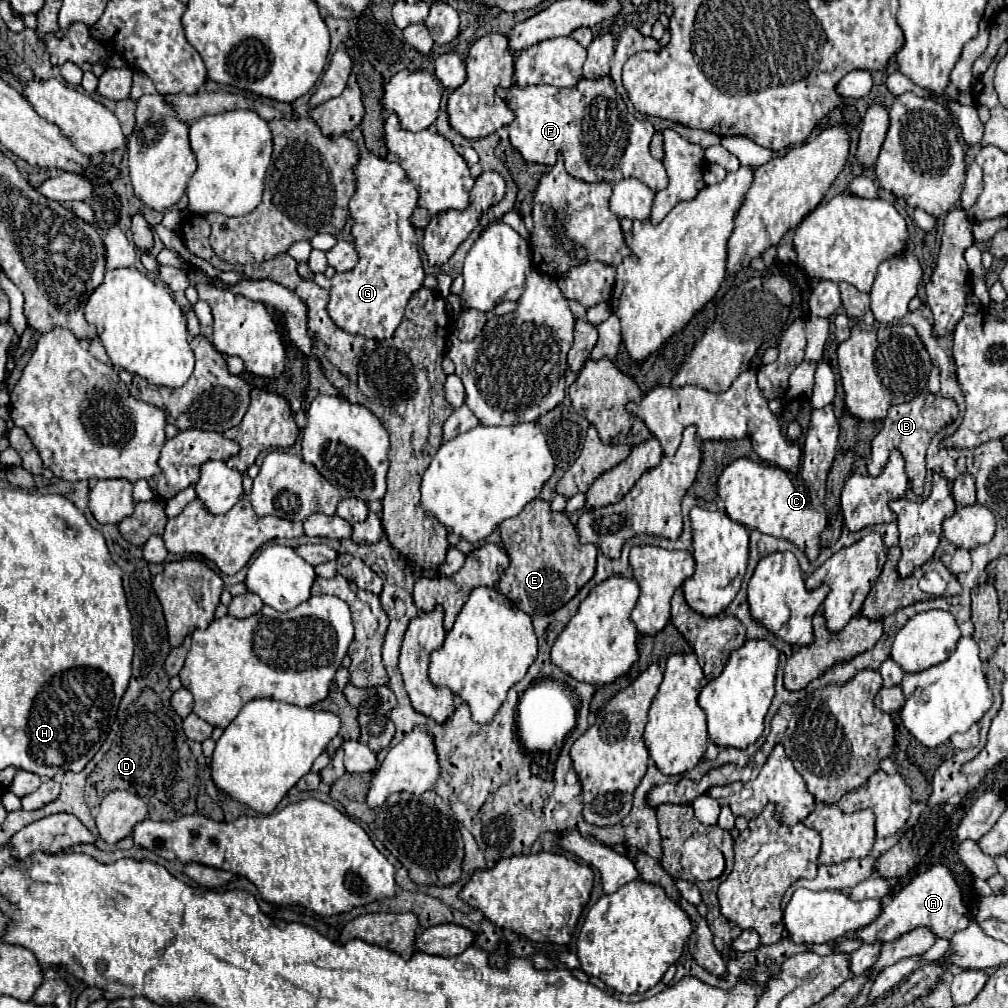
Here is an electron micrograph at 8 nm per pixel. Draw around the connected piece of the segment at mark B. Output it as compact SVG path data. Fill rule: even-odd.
M918 395L910 403L896 405L896 407L892 405L884 419L882 431L872 441L872 463L868 463L868 473L872 477L878 477L888 463L888 455L894 449L898 449L906 461L906 473L908 473L914 495L922 495L924 477L926 477L926 465L924 465L926 449L928 449L932 437L936 433L940 433L946 425L950 425L956 415L958 415L956 403L952 399L944 399L944 397L936 397L936 395Z

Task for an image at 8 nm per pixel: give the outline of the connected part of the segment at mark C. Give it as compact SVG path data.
M832 405L812 411L808 427L808 449L802 449L800 469L796 475L776 467L760 465L750 459L740 459L728 465L718 477L718 497L724 501L726 515L744 525L746 529L756 529L764 535L780 537L792 541L808 561L814 561L820 551L820 533L826 527L826 475L838 451L838 421L834 417Z

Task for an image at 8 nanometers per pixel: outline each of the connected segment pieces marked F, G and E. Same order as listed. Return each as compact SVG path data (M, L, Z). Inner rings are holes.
M602 77L600 81L584 81L570 89L558 89L550 85L534 85L528 89L516 89L516 85L508 89L496 89L496 95L502 97L508 105L508 109L514 113L514 121L506 125L510 135L510 145L518 149L522 159L526 163L538 163L538 165L554 165L556 153L564 155L566 171L580 181L586 183L616 183L626 177L640 179L646 183L652 191L660 191L668 185L666 169L662 161L656 161L650 155L650 139L654 135L654 127L648 121L638 121L634 115L630 115L626 103L622 97L618 97L616 87L612 85L610 77ZM586 119L586 147L582 147L582 121Z
M368 155L358 161L356 191L350 199L352 237L358 251L358 263L346 273L336 273L330 281L320 279L328 291L328 315L344 331L356 333L374 341L390 339L398 329L408 299L422 287L424 269L419 254L416 231L410 223L418 207L418 189L408 179L406 171L378 155Z
M542 499L530 501L520 515L502 521L498 529L500 529L502 545L510 557L510 567L500 579L496 589L530 617L548 615L564 607L592 579L596 571L596 545L582 545L578 541L578 531L570 523L570 519L564 513L552 511L548 501L542 501Z

